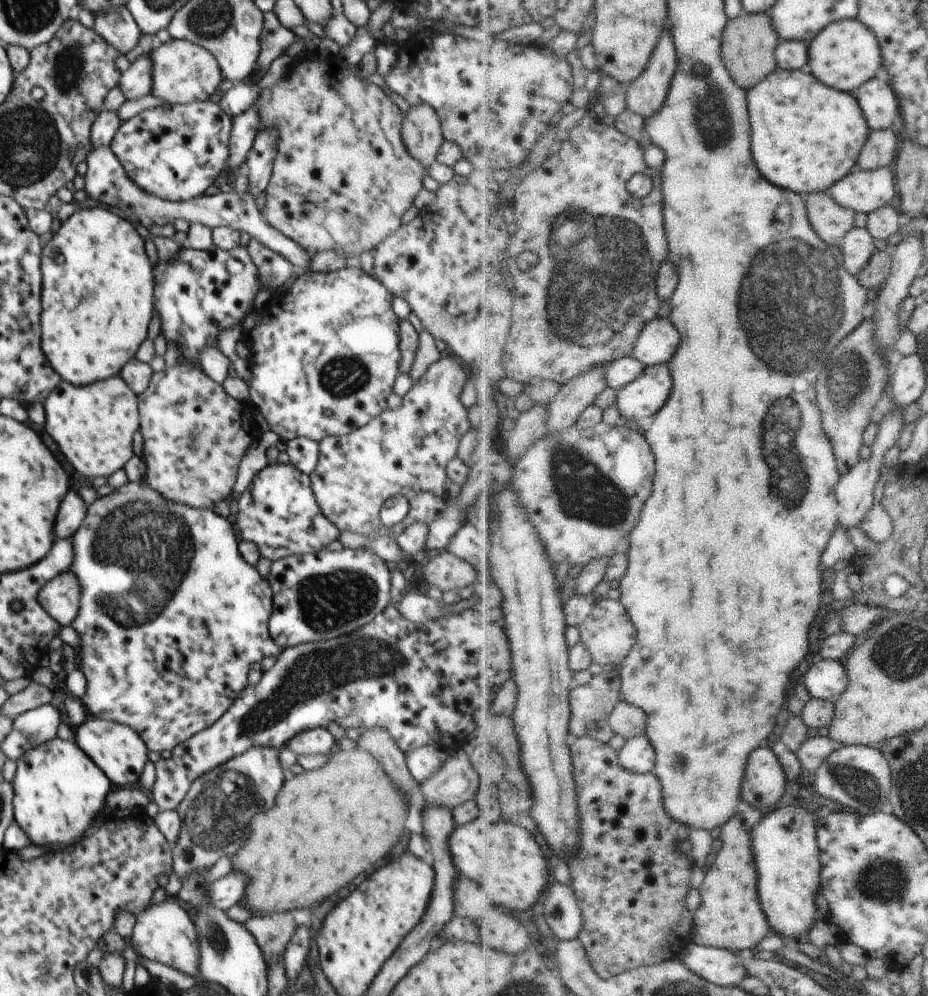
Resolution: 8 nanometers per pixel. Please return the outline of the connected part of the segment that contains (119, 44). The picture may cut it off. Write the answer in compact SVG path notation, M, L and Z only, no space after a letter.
M125 6L108 8L102 14L96 14L93 29L124 56L138 44L138 38L142 34Z

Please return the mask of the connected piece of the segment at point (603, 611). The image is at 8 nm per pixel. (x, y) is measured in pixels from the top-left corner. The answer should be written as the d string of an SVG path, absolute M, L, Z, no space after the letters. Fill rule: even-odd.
M604 598L604 600L600 600L590 619L582 624L579 630L581 640L586 643L588 650L593 654L594 662L607 668L616 665L622 666L632 650L634 650L636 636L638 636L638 628L636 628L628 608L621 599Z

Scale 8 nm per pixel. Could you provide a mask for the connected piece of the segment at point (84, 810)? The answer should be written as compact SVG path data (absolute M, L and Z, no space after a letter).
M58 737L22 754L17 760L12 783L14 821L28 836L31 844L51 849L51 852L68 849L91 831L94 820L107 804L106 796L112 790L110 779L83 750L80 750L74 740L67 741Z

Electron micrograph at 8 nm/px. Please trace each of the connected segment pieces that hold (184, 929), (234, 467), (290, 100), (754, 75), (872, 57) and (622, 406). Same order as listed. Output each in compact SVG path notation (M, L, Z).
M167 897L161 903L150 902L146 910L135 916L135 925L132 940L129 940L135 952L142 954L148 960L156 960L192 976L198 977L198 950L197 930L194 926L191 911L174 897Z
M181 360L176 366L152 373L148 388L137 396L137 405L144 438L141 458L147 464L144 479L152 490L170 502L210 510L233 493L240 461L253 442L249 435L252 414L246 418L241 402L234 400L223 385L208 378L197 364Z
M310 54L301 59L296 59L292 65L289 74L282 82L277 83L270 88L263 87L260 89L261 93L256 99L256 108L258 108L258 118L260 124L264 128L278 128L278 154L274 160L274 166L270 182L268 183L266 194L266 205L264 206L263 217L266 222L278 232L282 232L284 236L288 236L300 244L306 252L310 254L322 253L324 251L334 250L340 256L346 258L356 258L366 250L374 250L374 248L382 242L386 236L397 230L401 225L402 216L404 212L412 206L414 198L420 192L424 176L427 175L424 164L420 164L416 158L412 158L402 142L401 128L404 120L404 113L400 110L398 105L392 101L387 92L372 82L360 80L360 76L356 74L352 65L346 64L346 61L338 54L333 56L318 56L315 58Z
M767 12L743 14L736 20L730 19L723 38L723 59L736 84L744 90L752 90L772 76L779 69L776 53L781 43L774 18Z
M859 18L834 22L813 43L808 70L828 86L856 94L859 88L884 75L885 58L878 35Z
M670 364L652 365L640 378L621 391L617 406L628 420L648 420L656 416L674 392Z

